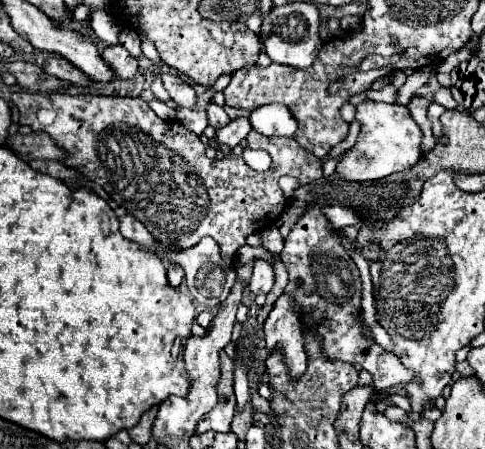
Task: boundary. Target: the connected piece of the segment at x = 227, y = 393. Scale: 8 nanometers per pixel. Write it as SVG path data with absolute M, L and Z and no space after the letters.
M221 351L219 355L221 361L221 377L217 383L217 395L219 403L197 423L197 433L207 433L207 431L221 431L227 433L231 429L231 419L235 415L235 395L233 395L233 361Z

